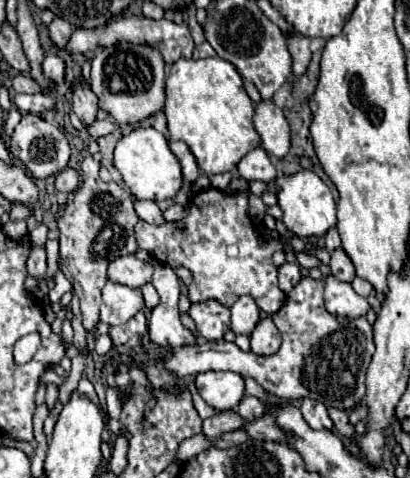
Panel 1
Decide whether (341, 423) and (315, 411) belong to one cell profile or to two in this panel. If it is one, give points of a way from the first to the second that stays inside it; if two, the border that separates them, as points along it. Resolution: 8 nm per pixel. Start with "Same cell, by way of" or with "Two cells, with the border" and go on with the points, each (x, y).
Two cells, with the border (329, 408), (328, 413), (330, 414), (330, 419), (332, 419), (333, 421), (334, 430)

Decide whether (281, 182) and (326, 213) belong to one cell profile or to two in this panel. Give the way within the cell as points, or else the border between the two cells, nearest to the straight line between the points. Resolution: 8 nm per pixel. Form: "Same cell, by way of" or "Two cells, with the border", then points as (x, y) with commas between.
Same cell, by way of (308, 214), (325, 207)

